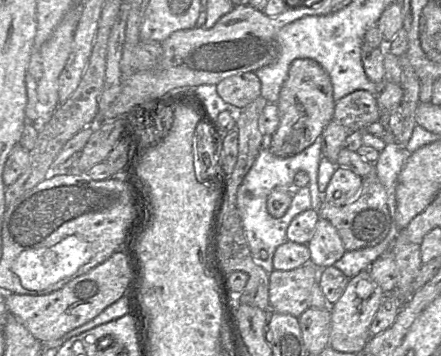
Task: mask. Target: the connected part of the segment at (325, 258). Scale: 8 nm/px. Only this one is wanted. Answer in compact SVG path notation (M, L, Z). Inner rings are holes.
M321 217L307 246L310 263L317 268L333 266L346 251L336 228L330 221Z

